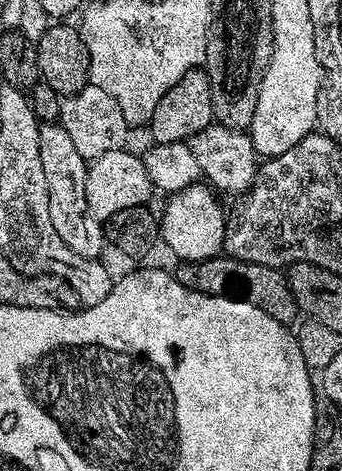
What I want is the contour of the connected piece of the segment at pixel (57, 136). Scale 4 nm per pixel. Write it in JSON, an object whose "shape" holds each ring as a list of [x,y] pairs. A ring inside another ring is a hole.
{"shape":[[[42,123],[38,126],[40,133],[40,163],[44,163],[44,183],[48,183],[48,215],[52,215],[52,227],[56,227],[56,235],[64,239],[64,243],[76,255],[81,257],[101,258],[102,245],[104,246],[104,225],[97,221],[90,213],[86,198],[86,166],[87,158],[76,151],[68,131],[64,131],[61,123]]]}

